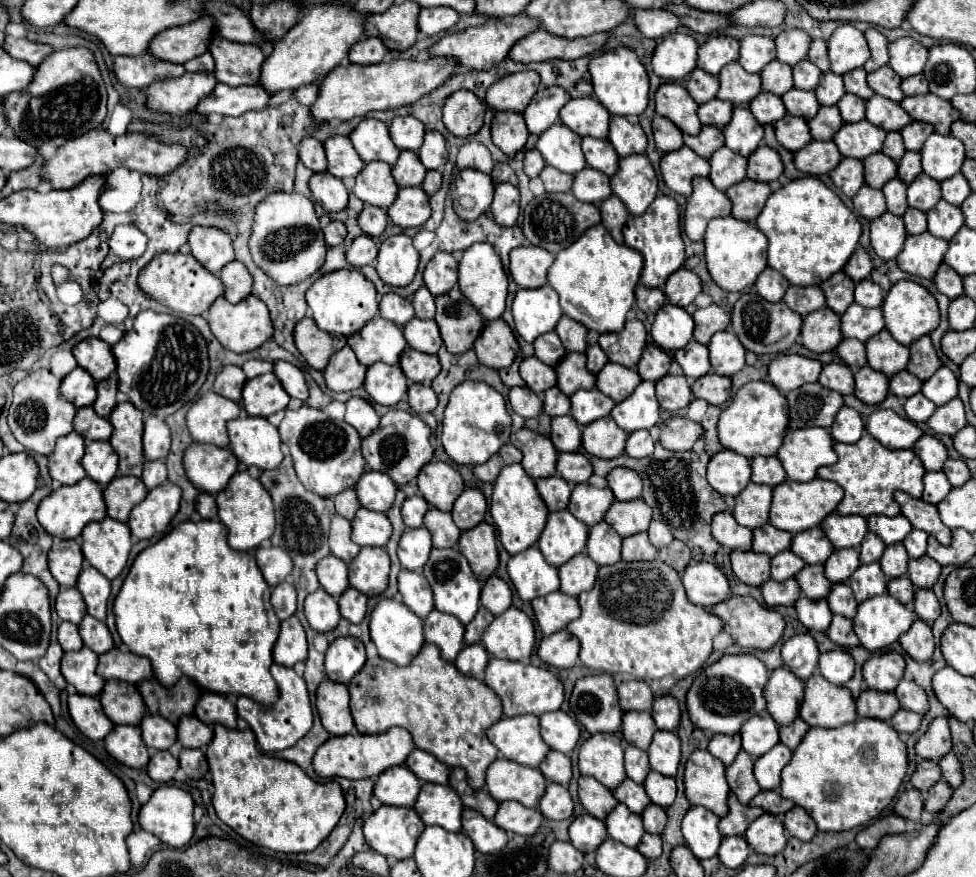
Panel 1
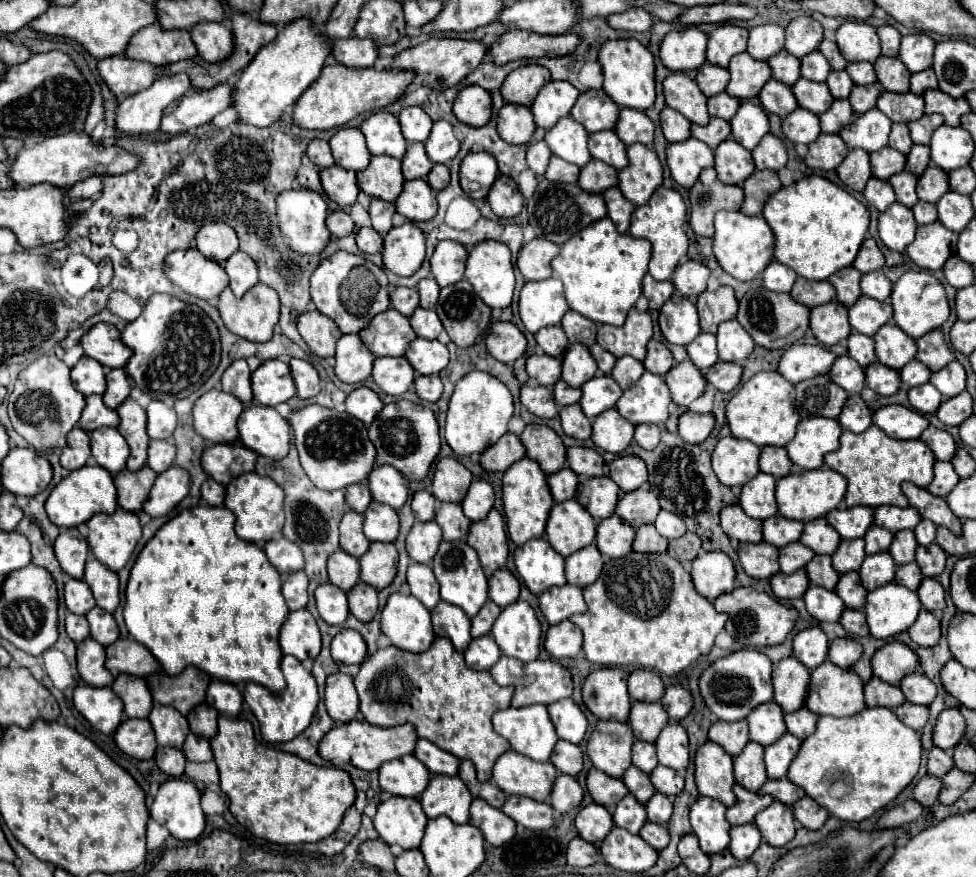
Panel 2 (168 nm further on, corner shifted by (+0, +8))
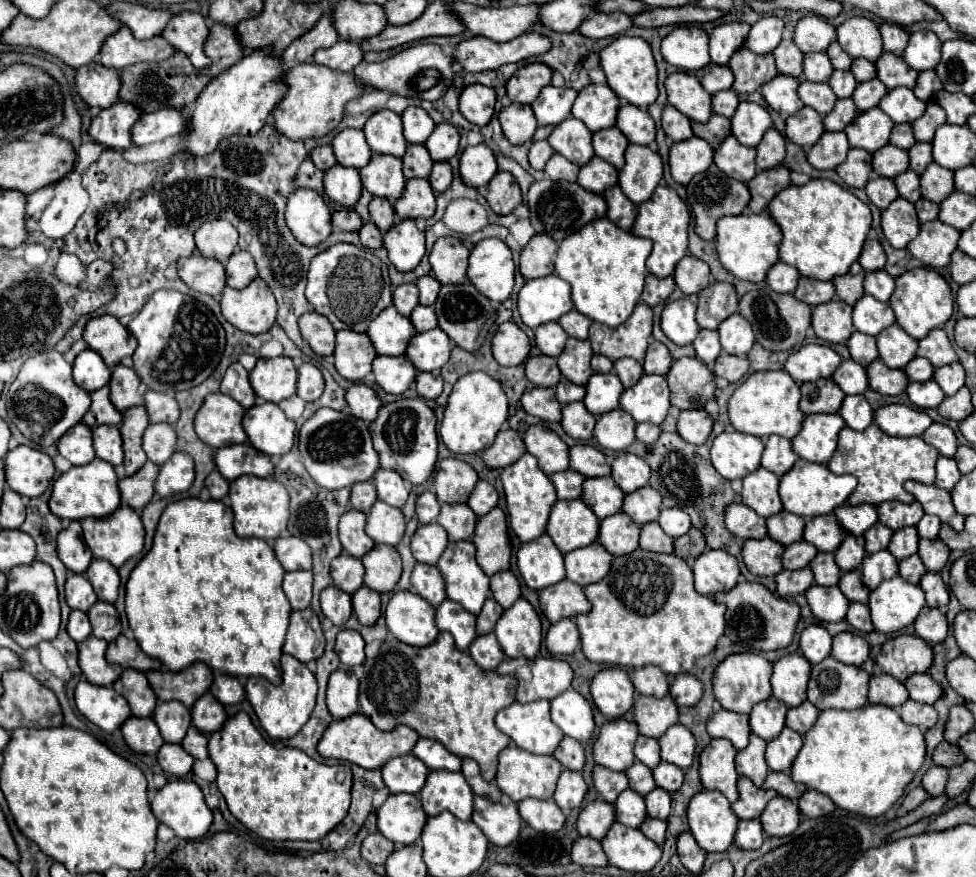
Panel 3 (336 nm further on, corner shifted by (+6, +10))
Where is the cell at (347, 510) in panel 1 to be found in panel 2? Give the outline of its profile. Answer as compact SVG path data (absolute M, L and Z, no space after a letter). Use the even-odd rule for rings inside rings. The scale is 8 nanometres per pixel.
M350 484L344 488L344 498L346 498L346 506L352 508L354 512L364 512L368 508L368 504L372 502L370 490L366 488L366 484Z

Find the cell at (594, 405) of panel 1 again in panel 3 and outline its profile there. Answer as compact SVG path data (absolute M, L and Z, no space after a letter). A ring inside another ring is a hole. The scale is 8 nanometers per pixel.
M612 372L594 374L590 378L590 382L586 384L584 404L596 416L606 414L606 412L618 408L618 398L620 398L622 390L624 390L624 386L616 374L612 374Z

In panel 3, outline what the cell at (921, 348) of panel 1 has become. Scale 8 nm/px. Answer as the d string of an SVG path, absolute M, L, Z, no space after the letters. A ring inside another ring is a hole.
M940 328L932 330L918 344L920 344L918 346L918 356L928 358L934 368L940 368L940 366L946 366L946 364L952 364L952 362L958 360L958 356L956 356L946 332L940 330Z

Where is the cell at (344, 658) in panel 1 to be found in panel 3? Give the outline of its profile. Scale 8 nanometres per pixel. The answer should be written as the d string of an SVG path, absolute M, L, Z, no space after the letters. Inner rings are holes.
M342 630L336 638L336 654L340 662L354 668L364 662L364 640L356 630Z

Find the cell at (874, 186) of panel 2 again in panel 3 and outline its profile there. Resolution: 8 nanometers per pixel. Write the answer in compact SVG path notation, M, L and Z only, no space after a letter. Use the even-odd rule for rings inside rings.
M872 176L868 180L866 194L868 194L870 202L876 204L880 210L888 208L890 202L894 202L898 198L898 190L896 190L894 182L890 178L882 178L882 176Z

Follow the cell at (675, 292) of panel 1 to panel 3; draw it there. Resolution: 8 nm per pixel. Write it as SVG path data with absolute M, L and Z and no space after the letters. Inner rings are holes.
M686 256L678 262L674 270L674 280L686 296L692 296L702 292L710 284L710 268L704 260Z

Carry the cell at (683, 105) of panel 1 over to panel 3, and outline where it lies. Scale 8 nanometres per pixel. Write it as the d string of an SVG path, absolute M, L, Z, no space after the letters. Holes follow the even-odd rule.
M688 72L670 74L666 80L668 102L690 120L708 122L712 116L712 96L702 88L700 80Z

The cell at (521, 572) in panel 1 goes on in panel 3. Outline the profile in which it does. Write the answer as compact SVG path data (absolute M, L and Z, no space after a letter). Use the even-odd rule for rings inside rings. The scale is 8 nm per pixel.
M548 534L534 542L526 542L518 550L518 570L532 590L542 590L566 578L564 554L556 548Z

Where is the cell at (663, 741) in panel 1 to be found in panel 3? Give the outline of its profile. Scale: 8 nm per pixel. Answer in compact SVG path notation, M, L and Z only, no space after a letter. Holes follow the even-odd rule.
M674 724L668 728L668 732L658 738L660 748L662 748L662 760L676 764L682 770L688 770L694 762L694 752L696 752L696 740L692 736L692 732L682 726L682 724Z

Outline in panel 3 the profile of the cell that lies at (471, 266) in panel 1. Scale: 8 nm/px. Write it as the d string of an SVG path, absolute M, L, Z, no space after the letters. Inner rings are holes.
M488 238L478 242L470 252L468 280L492 302L504 302L514 288L514 260L510 248Z

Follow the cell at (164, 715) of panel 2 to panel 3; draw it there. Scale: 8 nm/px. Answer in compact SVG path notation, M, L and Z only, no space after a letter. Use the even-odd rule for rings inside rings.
M168 700L168 702L158 702L154 710L154 722L158 724L166 742L180 744L192 718L190 718L190 710L182 702Z

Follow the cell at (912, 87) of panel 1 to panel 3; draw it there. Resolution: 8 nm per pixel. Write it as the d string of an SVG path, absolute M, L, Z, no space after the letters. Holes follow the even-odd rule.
M924 70L924 72L920 72L920 76L918 76L918 84L916 84L916 88L914 88L914 94L916 94L916 98L920 98L922 102L930 102L930 100L934 98L934 94L940 92L942 88L944 88L944 86L942 86L940 78L936 76L936 72L934 72L934 70Z

